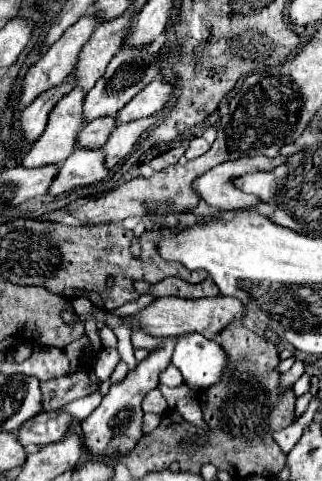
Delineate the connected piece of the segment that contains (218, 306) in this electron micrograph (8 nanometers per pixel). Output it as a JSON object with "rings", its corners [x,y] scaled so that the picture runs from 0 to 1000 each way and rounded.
{"rings":[[[668,615],[668,620],[606,620],[606,624],[575,624],[575,620],[488,620],[475,632],[463,632],[450,644],[413,657],[413,682],[425,674],[444,674],[444,686],[469,699],[488,703],[525,703],[525,699],[556,699],[556,694],[593,694],[618,690],[637,703],[661,703],[680,694],[693,682],[705,682],[717,669],[742,669],[761,657],[761,636],[748,624],[724,615]]]}

